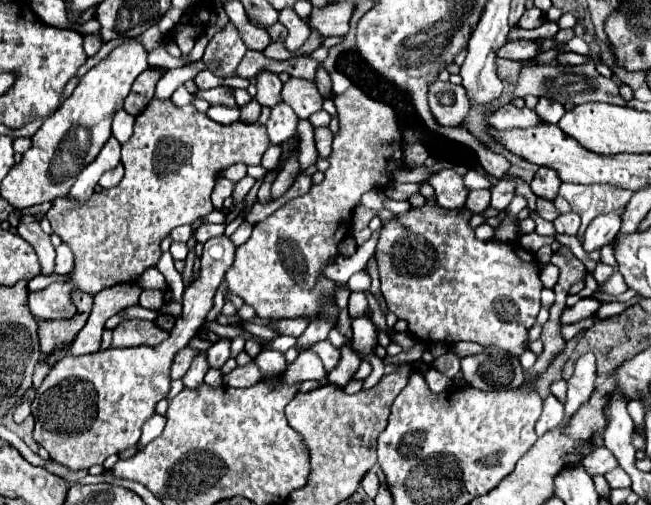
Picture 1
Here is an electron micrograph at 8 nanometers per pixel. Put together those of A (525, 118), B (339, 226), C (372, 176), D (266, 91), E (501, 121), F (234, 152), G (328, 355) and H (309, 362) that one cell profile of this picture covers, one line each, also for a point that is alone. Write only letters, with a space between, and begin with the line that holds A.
A E
B C
D
F
G
H

